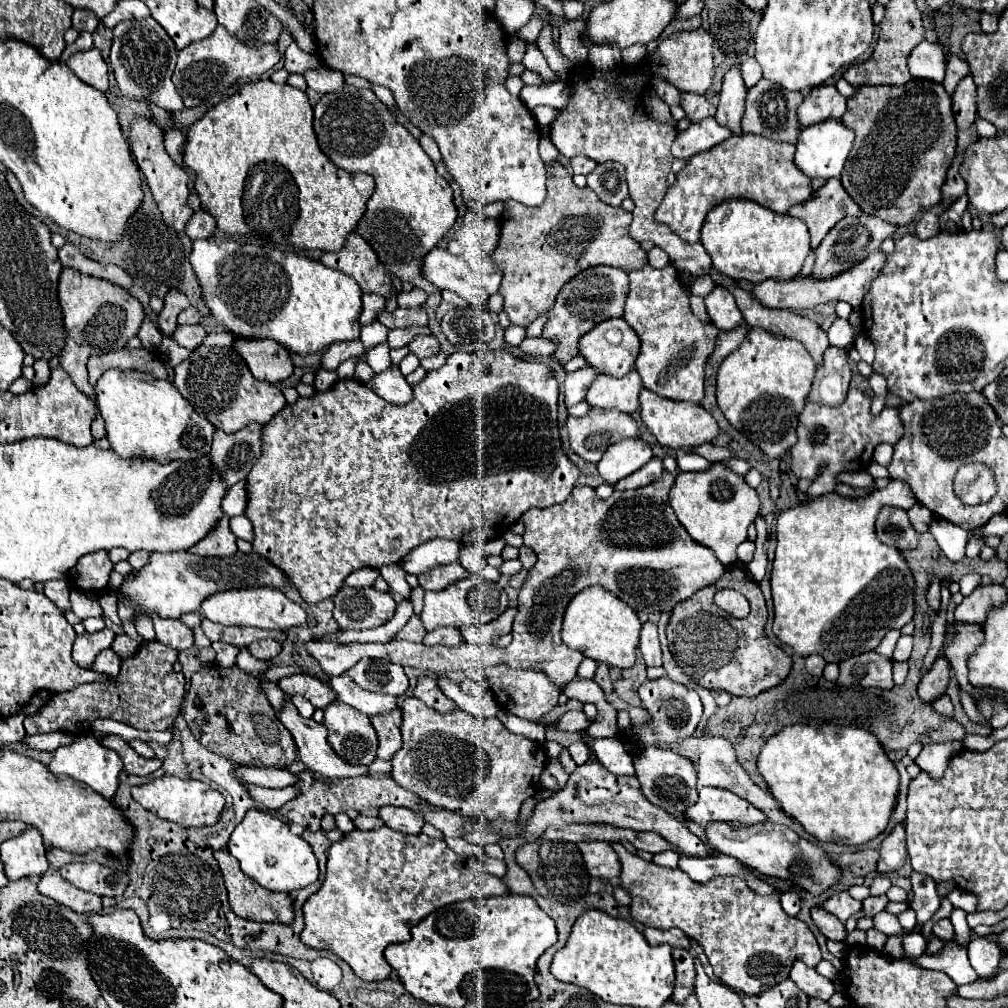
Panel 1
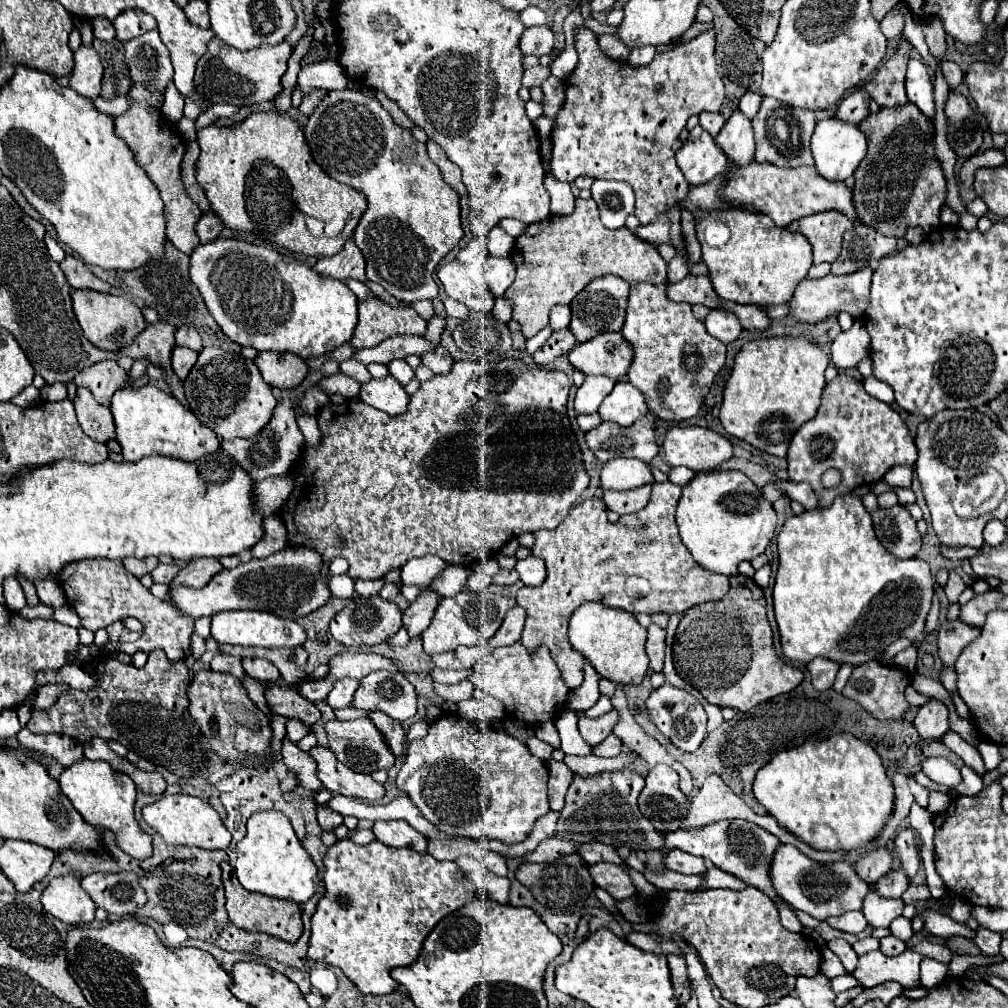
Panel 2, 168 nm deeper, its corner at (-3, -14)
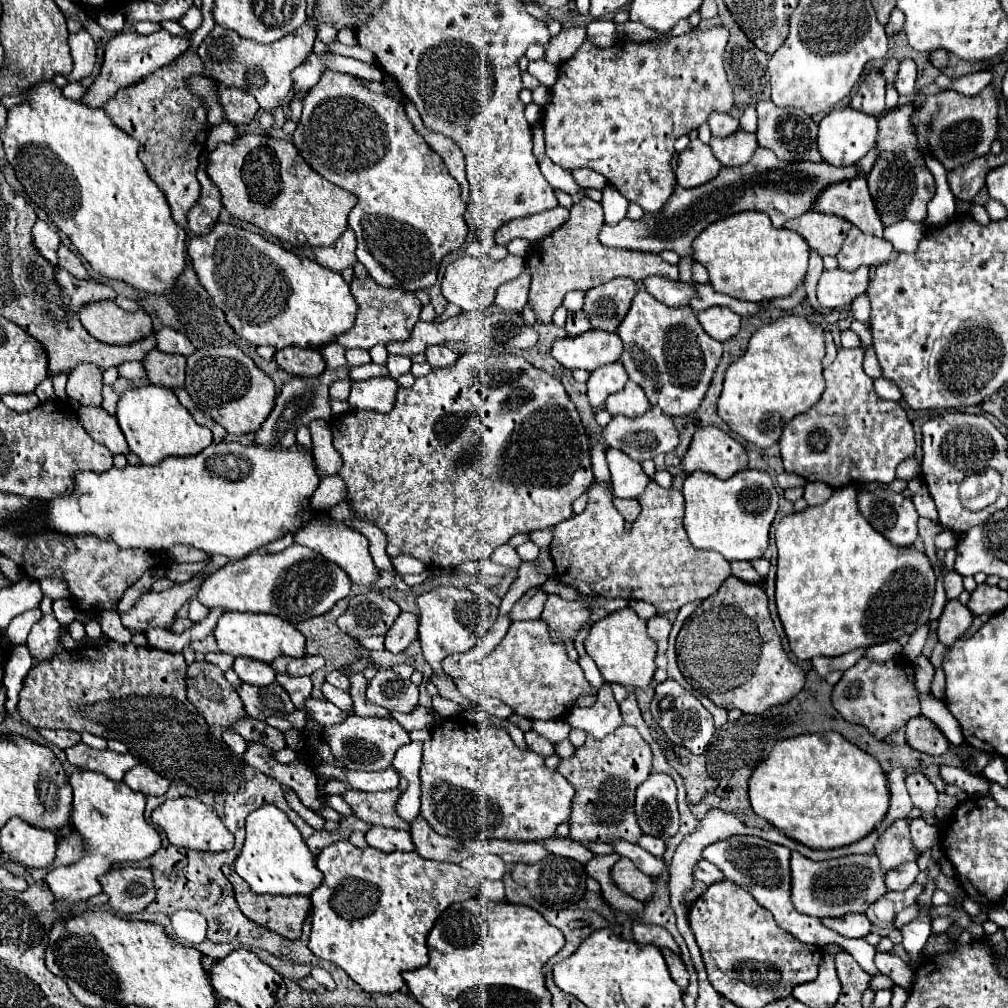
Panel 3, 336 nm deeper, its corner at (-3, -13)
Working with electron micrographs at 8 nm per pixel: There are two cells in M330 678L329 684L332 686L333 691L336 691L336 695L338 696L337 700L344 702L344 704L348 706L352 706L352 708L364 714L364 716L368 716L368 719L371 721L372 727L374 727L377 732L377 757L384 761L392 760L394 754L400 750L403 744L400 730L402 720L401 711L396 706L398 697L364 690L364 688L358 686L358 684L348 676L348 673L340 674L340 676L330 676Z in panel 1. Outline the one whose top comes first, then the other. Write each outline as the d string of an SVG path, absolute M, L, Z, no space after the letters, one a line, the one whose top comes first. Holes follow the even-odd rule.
M348 673L340 674L340 676L330 676L330 678L329 684L333 691L336 691L337 700L352 706L364 716L368 716L368 719L397 709L397 696L364 690L348 676Z
M397 708L381 716L369 718L369 720L377 732L377 757L384 761L392 760L403 744L400 730L401 711Z

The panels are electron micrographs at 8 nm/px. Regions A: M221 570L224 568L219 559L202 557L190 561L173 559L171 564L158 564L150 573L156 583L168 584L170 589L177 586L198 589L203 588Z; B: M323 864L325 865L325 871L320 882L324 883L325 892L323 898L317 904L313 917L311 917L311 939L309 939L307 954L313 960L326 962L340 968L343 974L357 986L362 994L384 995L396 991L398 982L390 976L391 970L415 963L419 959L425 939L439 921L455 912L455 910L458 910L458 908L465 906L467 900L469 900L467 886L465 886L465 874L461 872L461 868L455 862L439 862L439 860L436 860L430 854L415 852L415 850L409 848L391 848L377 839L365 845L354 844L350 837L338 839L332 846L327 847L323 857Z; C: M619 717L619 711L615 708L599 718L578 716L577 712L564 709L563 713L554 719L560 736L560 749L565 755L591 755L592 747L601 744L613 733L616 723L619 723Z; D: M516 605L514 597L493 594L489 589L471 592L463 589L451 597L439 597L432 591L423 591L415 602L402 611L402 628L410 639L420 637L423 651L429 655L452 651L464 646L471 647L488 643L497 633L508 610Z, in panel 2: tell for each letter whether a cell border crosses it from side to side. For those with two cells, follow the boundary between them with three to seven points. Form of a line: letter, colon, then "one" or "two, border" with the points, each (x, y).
A: two, border (189, 561), (172, 579), (170, 584)
B: one
C: two, border (578, 716), (578, 732), (592, 746)
D: two, border (442, 597), (431, 616), (428, 626), (420, 636)

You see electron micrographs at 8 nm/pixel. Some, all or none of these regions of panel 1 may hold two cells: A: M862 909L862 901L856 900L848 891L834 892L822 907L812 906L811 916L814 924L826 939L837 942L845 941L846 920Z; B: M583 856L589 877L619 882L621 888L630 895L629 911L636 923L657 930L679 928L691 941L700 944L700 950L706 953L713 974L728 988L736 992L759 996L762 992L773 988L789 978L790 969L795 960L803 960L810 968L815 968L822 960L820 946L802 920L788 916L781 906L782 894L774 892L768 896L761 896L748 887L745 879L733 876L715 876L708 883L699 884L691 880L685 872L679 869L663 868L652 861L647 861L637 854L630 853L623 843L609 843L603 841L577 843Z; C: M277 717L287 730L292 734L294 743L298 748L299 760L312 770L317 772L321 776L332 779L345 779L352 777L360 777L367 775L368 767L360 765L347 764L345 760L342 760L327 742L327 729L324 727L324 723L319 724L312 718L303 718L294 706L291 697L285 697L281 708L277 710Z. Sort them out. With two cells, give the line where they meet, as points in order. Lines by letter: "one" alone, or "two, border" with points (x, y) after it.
A: two, border (821, 907), (833, 914), (844, 925)
B: two, border (611, 843), (611, 848), (617, 856), (620, 865), (619, 882)
C: one

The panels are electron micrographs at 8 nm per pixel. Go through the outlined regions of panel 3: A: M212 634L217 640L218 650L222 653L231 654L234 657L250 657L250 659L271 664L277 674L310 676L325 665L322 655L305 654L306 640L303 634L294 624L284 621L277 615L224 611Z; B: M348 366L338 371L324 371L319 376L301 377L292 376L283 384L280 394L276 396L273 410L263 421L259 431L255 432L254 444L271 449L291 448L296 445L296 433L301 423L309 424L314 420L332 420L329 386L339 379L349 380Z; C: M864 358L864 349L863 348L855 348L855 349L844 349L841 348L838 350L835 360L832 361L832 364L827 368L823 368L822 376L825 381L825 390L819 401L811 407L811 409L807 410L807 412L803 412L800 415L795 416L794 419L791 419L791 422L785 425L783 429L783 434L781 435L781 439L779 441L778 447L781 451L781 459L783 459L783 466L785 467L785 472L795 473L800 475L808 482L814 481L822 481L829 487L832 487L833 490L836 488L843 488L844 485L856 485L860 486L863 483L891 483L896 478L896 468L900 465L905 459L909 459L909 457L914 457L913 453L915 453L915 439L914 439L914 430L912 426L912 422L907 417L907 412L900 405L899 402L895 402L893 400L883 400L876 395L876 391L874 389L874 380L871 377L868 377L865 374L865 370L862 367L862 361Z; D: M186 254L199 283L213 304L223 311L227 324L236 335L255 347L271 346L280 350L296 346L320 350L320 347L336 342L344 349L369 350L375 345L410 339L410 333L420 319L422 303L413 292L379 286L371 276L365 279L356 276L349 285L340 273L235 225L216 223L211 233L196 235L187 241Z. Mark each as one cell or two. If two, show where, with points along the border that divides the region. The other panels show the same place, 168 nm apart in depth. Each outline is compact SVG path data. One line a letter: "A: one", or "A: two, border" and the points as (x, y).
A: two, border (304, 654), (301, 656), (280, 655), (271, 663)
B: one
C: one
D: two, border (350, 285), (350, 293), (358, 310), (354, 323), (336, 341)

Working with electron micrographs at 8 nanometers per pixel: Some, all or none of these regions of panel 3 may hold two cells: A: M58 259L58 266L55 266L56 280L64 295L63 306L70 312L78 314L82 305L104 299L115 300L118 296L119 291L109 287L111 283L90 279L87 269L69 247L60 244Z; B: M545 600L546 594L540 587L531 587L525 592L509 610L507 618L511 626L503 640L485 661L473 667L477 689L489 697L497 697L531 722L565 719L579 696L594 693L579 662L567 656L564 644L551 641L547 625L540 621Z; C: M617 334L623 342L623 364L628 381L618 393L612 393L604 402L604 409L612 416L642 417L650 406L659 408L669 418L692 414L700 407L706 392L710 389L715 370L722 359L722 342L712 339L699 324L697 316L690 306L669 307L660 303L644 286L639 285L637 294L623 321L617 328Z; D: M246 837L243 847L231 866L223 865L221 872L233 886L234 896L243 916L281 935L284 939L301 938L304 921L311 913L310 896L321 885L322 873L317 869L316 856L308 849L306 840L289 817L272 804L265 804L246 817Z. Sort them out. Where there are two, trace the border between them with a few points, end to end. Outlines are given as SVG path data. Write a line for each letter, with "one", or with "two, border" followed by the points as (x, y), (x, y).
A: two, border (58, 266), (78, 278), (89, 279)
B: two, border (539, 620), (517, 620), (511, 623)
C: two, border (628, 380), (632, 380), (642, 389), (650, 405)
D: two, border (232, 866), (247, 885), (257, 893), (303, 894), (309, 897)

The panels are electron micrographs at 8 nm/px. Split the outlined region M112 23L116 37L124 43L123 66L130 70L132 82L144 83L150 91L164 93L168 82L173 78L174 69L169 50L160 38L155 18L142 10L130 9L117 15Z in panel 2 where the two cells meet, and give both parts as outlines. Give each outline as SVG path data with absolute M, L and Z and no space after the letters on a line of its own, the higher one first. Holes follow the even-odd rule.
M138 9L121 12L112 23L115 26L116 37L123 43L149 30L158 29L155 18Z
M158 29L124 43L123 66L130 70L132 82L148 85L150 91L164 93L174 75L169 50L163 44Z

